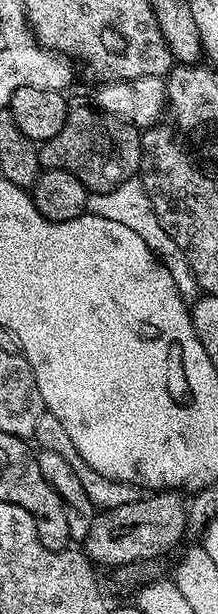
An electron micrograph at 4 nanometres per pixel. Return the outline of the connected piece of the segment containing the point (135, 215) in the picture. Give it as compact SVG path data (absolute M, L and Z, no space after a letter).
M137 178L124 181L111 191L91 194L88 199L88 211L89 214L99 215L108 221L120 221L120 225L132 229L132 233L140 236L140 241L144 241L144 245L148 245L148 249L161 259L163 265L168 269L168 273L172 273L172 281L183 299L193 301L199 298L200 288L198 282L190 272L190 266L180 249L180 245L176 245L174 238L164 233L162 222L158 220L158 214L150 206L150 195L143 189Z

